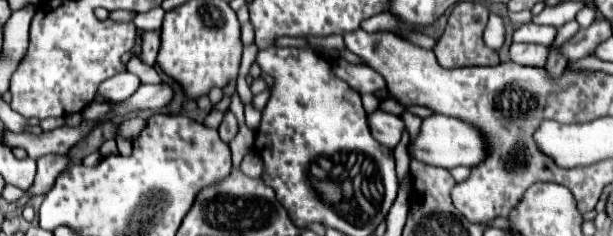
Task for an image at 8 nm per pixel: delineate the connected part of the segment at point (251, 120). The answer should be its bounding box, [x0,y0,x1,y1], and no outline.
[244,103,262,131]

